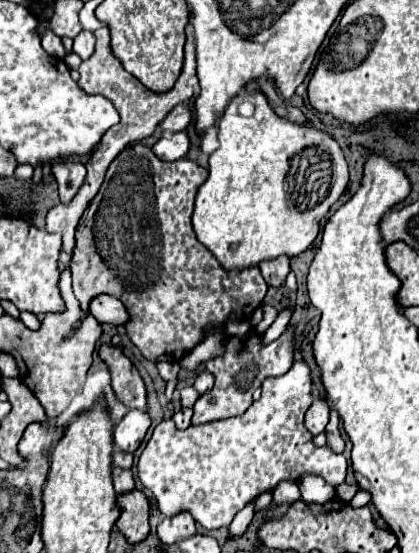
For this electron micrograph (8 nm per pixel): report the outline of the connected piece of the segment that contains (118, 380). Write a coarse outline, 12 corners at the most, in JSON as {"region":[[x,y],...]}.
{"region":[[101,347],[111,385],[127,409],[147,411],[145,383],[119,349]]}

